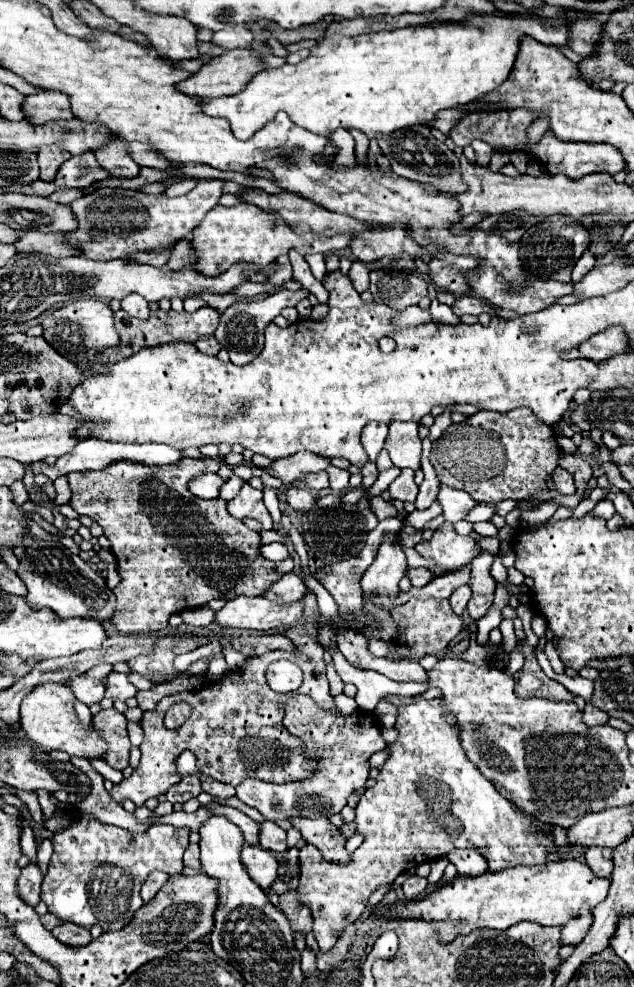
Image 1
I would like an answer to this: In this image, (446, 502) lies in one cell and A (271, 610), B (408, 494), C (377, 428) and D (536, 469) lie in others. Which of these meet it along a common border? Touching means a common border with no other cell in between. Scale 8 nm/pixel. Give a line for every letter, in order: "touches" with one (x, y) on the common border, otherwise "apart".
A: apart
B: apart
C: apart
D: touches (460, 490)

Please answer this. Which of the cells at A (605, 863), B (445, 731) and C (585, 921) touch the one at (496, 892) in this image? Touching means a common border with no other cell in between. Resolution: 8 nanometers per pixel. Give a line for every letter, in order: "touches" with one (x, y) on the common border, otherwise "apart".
A: touches (593, 873)
B: touches (524, 864)
C: touches (573, 918)

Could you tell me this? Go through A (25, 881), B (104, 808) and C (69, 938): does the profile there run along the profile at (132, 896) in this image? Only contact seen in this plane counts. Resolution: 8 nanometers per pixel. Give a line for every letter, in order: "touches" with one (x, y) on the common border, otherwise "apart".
A: touches (41, 887)
B: touches (115, 825)
C: touches (76, 923)

